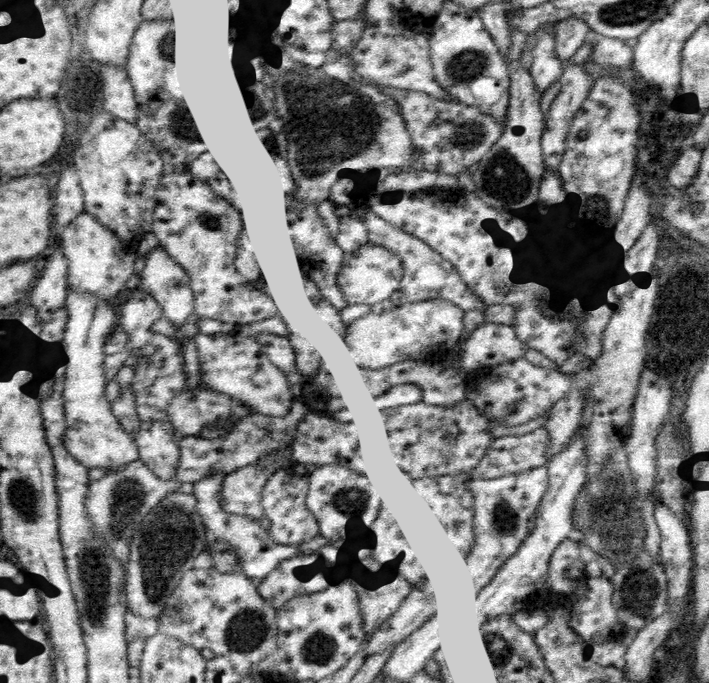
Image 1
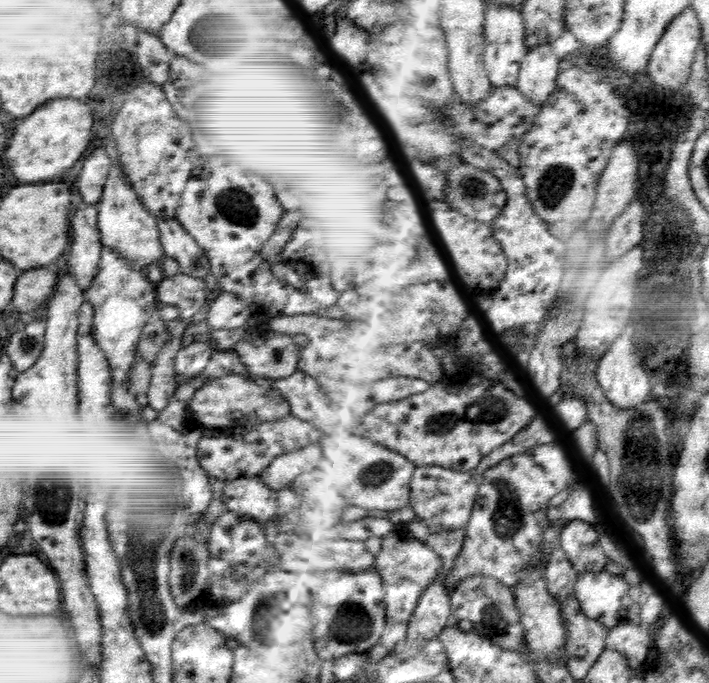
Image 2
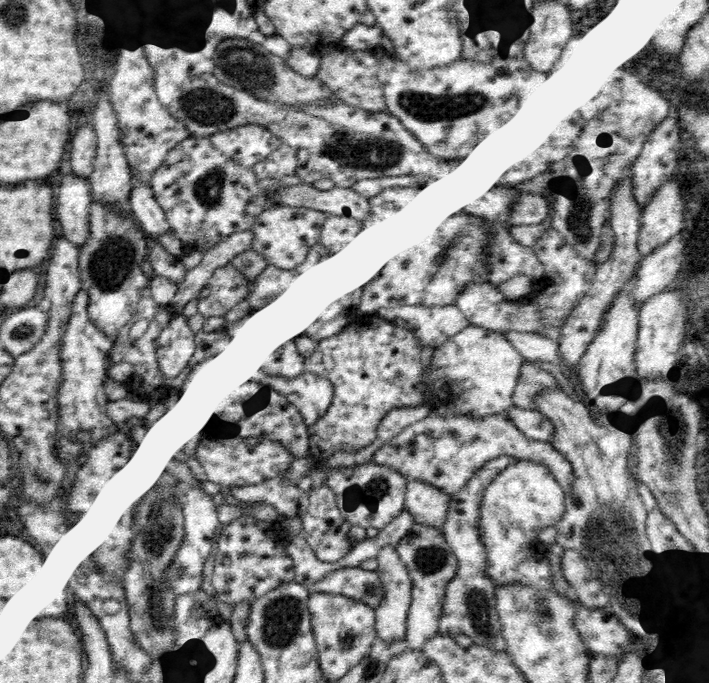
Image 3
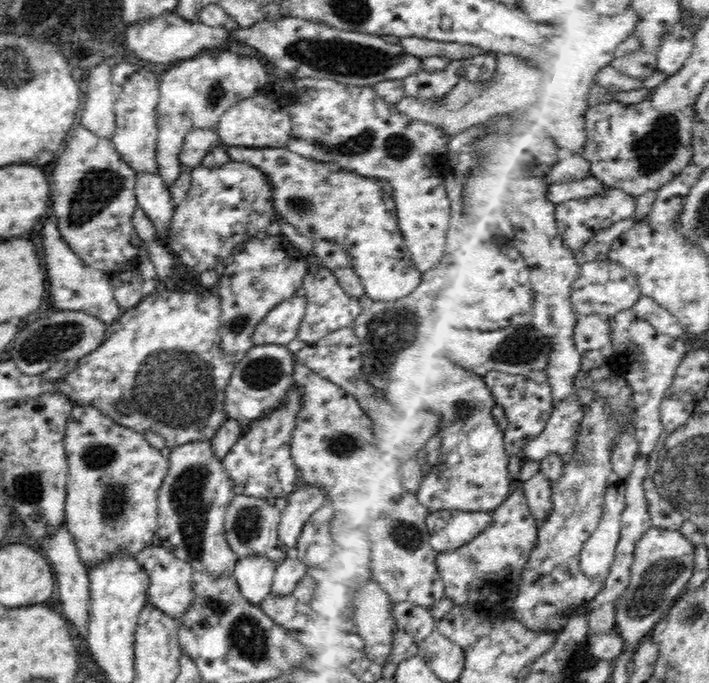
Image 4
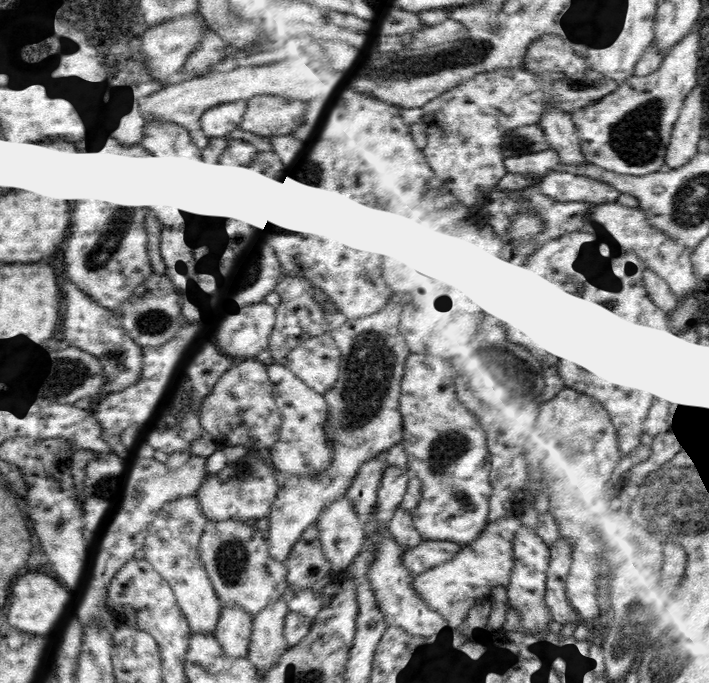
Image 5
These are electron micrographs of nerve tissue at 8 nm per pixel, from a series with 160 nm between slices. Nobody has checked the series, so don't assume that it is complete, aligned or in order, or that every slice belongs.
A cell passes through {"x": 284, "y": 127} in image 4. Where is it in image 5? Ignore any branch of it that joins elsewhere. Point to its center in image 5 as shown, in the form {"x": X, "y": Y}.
{"x": 264, "y": 115}

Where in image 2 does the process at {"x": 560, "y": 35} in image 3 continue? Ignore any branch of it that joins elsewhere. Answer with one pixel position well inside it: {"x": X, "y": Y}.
{"x": 538, "y": 72}

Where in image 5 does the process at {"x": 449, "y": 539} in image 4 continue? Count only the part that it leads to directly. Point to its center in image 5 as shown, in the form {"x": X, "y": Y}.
{"x": 419, "y": 559}

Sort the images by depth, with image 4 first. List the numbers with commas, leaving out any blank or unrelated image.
4, 5, 3, 2, 1

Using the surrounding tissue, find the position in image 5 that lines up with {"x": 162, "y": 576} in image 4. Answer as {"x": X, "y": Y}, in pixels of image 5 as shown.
{"x": 146, "y": 593}

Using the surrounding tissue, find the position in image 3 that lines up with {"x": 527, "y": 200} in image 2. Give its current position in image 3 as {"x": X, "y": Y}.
{"x": 553, "y": 213}

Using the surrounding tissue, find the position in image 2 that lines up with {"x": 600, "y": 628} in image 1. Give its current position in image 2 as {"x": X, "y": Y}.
{"x": 602, "y": 616}

